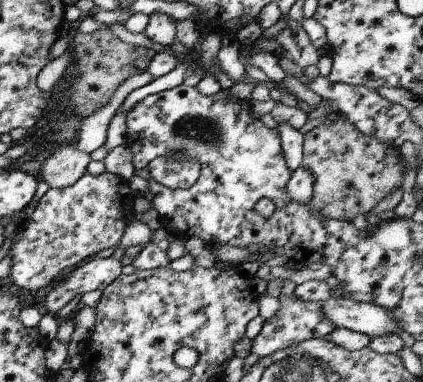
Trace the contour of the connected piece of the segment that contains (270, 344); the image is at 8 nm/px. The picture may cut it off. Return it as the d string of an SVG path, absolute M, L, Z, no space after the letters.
M279 294L277 300L279 310L264 322L259 334L251 340L250 352L259 356L259 359L311 338L327 338L337 328L323 316L321 301L303 302L301 299L297 299L294 294L289 294L288 297Z

